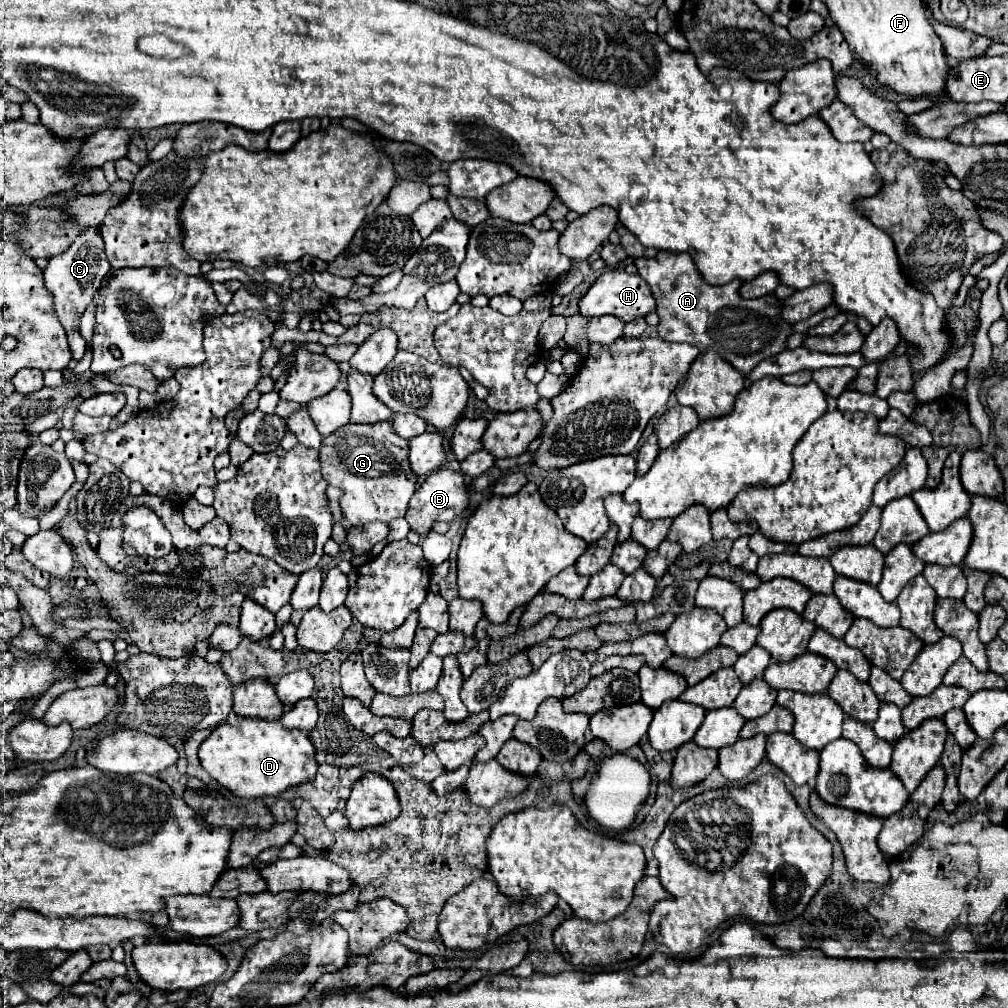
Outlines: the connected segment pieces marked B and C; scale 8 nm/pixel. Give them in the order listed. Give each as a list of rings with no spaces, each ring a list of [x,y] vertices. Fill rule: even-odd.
[[[437,469],[431,475],[427,475],[421,485],[417,487],[417,491],[411,497],[409,509],[407,509],[407,523],[411,525],[413,531],[417,531],[421,537],[425,537],[435,521],[447,521],[451,523],[455,517],[459,517],[469,505],[469,493],[467,493],[467,485],[465,485],[465,475],[461,471],[453,471],[453,469]]]
[[[85,229],[71,245],[67,251],[63,251],[61,255],[53,255],[49,257],[49,263],[43,271],[45,275],[45,287],[53,293],[53,303],[55,303],[55,313],[57,319],[61,321],[61,325],[65,327],[67,333],[67,341],[69,341],[69,349],[71,349],[71,359],[73,361],[81,361],[83,353],[85,353],[85,341],[79,335],[79,319],[83,315],[83,311],[87,309],[87,305],[91,303],[95,291],[101,285],[101,279],[107,275],[109,271],[109,261],[105,257],[105,247],[103,247],[103,239],[99,229]]]

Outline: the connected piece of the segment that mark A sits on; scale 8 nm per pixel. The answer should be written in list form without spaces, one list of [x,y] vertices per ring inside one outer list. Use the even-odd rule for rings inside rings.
[[[659,251],[653,259],[635,259],[637,273],[649,283],[657,299],[659,337],[673,343],[695,345],[701,353],[715,349],[737,371],[747,375],[757,363],[785,351],[785,341],[793,335],[793,325],[781,319],[781,303],[773,295],[759,299],[743,299],[739,295],[741,281],[727,285],[709,285],[701,279],[689,253]]]

